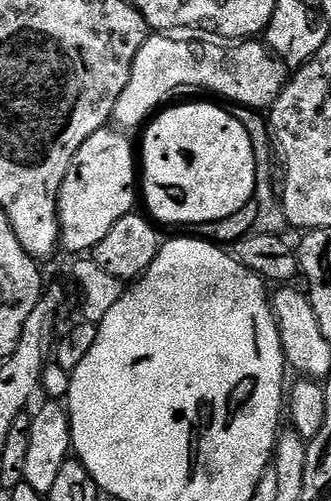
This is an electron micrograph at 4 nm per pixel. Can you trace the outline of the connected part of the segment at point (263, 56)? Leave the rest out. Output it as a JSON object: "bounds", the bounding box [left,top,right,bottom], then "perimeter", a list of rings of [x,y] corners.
{"bounds":[113,34,289,130],"perimeter":[[[151,34],[141,46],[133,62],[129,82],[125,90],[121,90],[121,98],[117,98],[113,120],[120,129],[131,130],[127,128],[135,128],[139,123],[142,125],[156,109],[168,103],[166,100],[178,88],[208,88],[224,96],[231,104],[267,110],[289,79],[288,69],[271,55],[266,43],[258,39],[219,42],[223,44],[190,44],[187,40],[174,40],[173,37],[171,34]]]}

